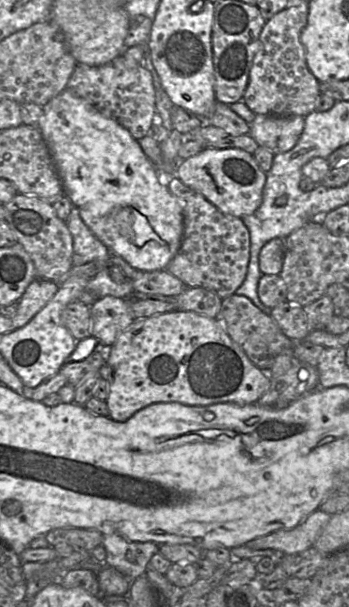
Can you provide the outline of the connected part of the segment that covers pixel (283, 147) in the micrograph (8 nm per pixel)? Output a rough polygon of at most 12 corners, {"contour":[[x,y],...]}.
{"contour":[[256,114],[249,135],[274,155],[298,142],[301,115]]}

